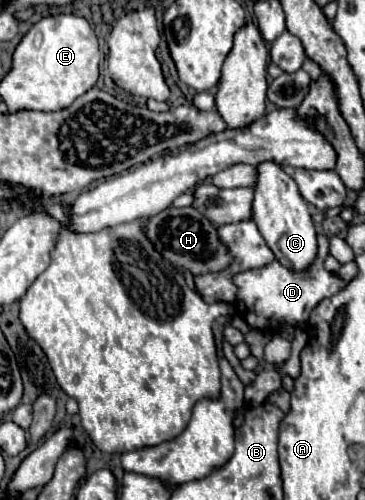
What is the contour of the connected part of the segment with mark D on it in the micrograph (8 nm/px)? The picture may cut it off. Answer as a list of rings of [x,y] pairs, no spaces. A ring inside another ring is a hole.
[[[320,237],[318,241],[318,255],[314,259],[314,263],[304,269],[304,271],[294,271],[288,269],[284,265],[280,265],[276,259],[260,269],[248,269],[248,271],[240,271],[236,275],[232,275],[234,285],[238,287],[238,295],[236,295],[236,311],[238,315],[252,327],[252,329],[260,329],[260,331],[278,331],[280,323],[286,321],[290,325],[298,325],[298,323],[306,323],[310,311],[326,297],[332,297],[334,293],[338,293],[340,289],[344,289],[346,281],[338,279],[332,273],[326,273],[322,263],[328,255],[328,239]]]

